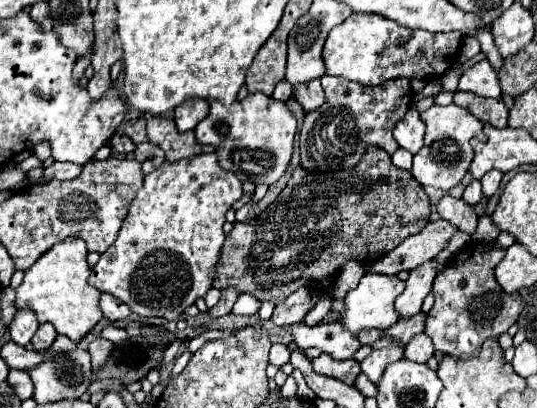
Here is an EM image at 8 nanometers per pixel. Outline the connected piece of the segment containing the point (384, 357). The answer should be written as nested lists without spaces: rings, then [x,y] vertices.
[[[391,344],[387,348],[379,348],[379,350],[373,350],[363,362],[361,362],[361,372],[367,374],[367,378],[377,384],[387,368],[387,364],[391,362],[397,362],[403,358],[403,346],[397,346],[397,344]]]

